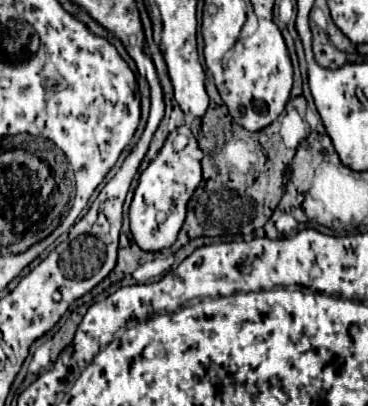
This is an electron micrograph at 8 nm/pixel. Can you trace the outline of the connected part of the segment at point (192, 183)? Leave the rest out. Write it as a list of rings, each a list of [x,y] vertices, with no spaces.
[[[177,130],[169,134],[157,158],[141,172],[139,184],[133,194],[133,202],[129,208],[129,222],[131,222],[131,234],[141,250],[161,252],[163,248],[173,246],[185,220],[187,202],[201,182],[203,151],[193,138],[193,134],[181,150],[175,148],[175,138],[177,138]]]

